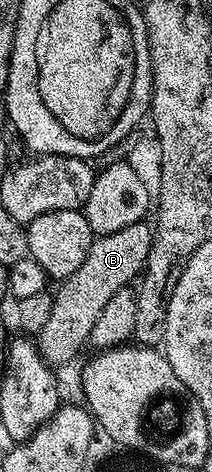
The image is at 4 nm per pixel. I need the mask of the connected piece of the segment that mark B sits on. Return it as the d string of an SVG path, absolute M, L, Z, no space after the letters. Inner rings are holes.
M141 222L126 226L114 234L96 236L82 266L59 281L57 288L60 289L54 292L50 318L38 333L40 356L48 365L68 364L86 348L90 330L94 330L94 322L98 322L98 314L102 314L106 302L110 302L118 290L129 287L133 283L131 280L135 281L143 273L144 263L150 254L153 231L151 223Z

